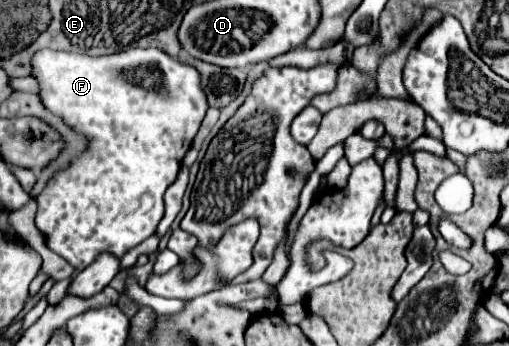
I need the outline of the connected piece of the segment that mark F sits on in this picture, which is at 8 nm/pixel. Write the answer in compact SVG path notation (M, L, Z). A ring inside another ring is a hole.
M132 47L128 51L120 51L114 55L102 55L102 57L90 57L90 55L80 55L80 53L68 53L68 51L54 51L54 49L40 49L32 55L32 77L38 81L38 97L42 101L42 105L56 117L60 117L70 129L74 129L76 133L84 135L88 139L86 149L82 151L82 155L78 155L76 159L72 159L68 163L68 167L58 169L50 181L46 183L44 191L36 197L38 201L38 213L36 213L36 227L42 231L44 239L46 239L46 247L52 249L56 255L64 257L72 267L76 267L78 271L86 269L90 263L96 261L96 257L100 253L112 253L114 257L122 259L122 255L126 251L130 251L132 247L136 247L138 243L142 243L146 237L150 237L162 215L164 215L164 191L174 183L178 169L180 169L180 161L188 151L188 145L192 143L204 113L208 109L208 103L204 99L204 91L200 91L200 75L196 75L194 67L188 67L180 61L176 61L174 57L168 57L164 51L156 51L156 49L138 49Z

